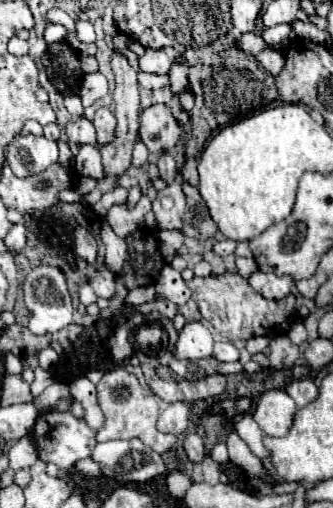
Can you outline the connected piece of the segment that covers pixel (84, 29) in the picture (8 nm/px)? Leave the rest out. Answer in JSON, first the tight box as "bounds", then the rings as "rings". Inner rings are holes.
{"bounds":[77,22,95,42],"rings":[[[77,22],[77,36],[81,42],[95,42],[95,30],[89,22]]]}

